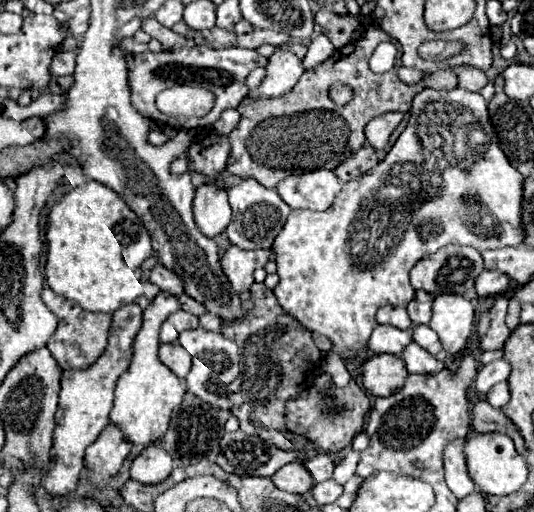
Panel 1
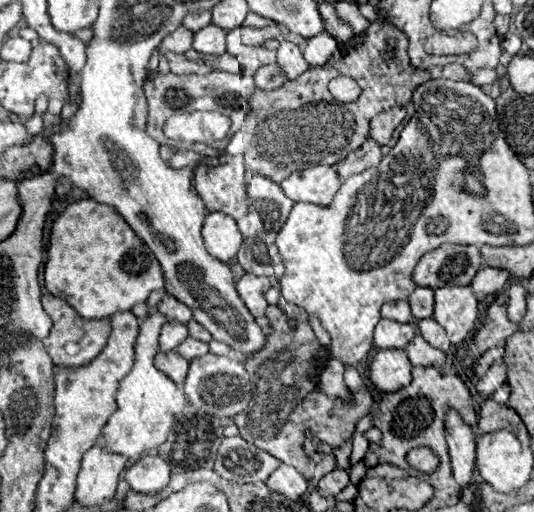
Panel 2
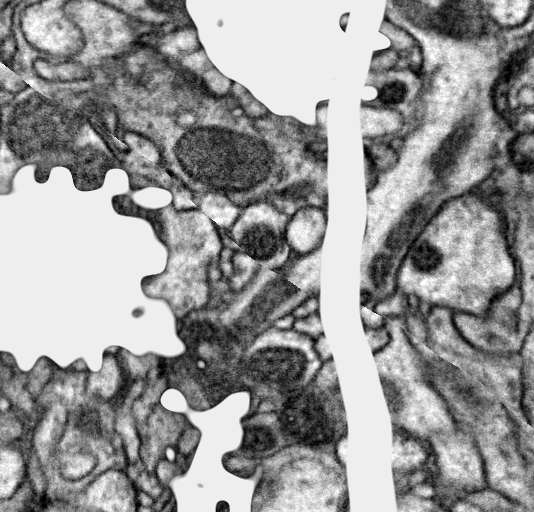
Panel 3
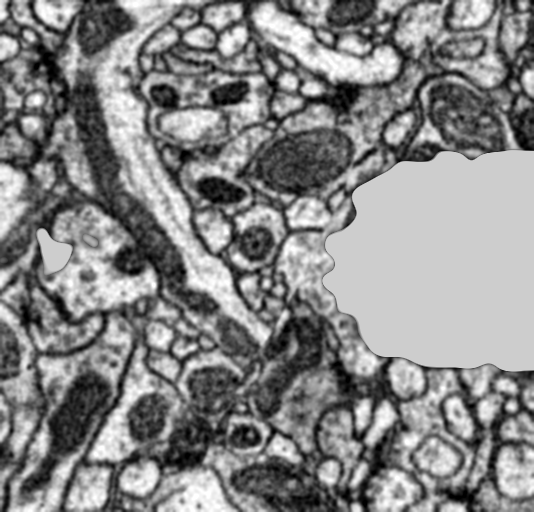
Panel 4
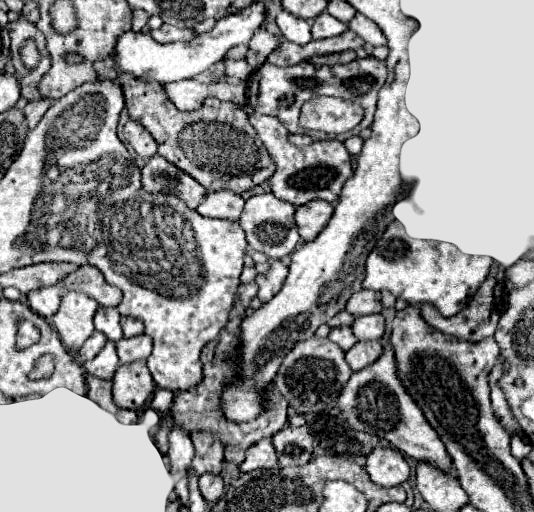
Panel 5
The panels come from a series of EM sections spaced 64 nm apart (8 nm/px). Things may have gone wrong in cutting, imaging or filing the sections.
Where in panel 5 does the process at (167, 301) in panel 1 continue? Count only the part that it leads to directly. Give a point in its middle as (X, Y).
(371, 327)

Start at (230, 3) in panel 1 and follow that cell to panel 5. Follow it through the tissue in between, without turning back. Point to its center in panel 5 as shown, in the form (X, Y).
(297, 31)

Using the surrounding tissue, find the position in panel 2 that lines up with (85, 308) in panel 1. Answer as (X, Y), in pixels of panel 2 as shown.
(81, 313)

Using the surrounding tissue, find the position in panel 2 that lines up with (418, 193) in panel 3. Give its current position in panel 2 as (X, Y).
(143, 199)

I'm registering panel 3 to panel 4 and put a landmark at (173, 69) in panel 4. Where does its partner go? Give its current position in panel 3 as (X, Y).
(384, 67)

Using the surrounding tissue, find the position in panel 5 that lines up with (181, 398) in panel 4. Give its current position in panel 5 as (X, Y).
(346, 387)

